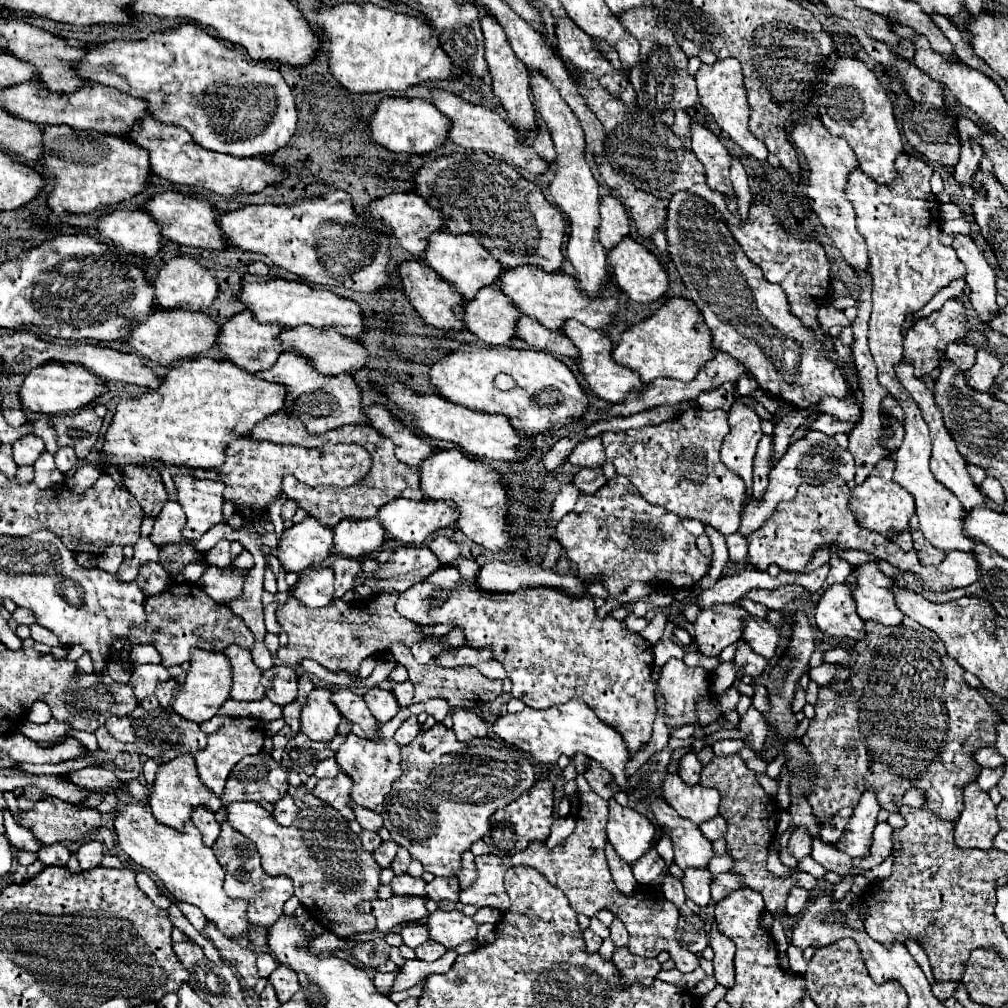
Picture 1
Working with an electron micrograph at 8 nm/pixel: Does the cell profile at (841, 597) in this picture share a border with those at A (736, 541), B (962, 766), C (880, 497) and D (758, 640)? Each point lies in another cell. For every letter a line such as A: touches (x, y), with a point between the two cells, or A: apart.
A: apart
B: touches (865, 633)
C: apart
D: apart

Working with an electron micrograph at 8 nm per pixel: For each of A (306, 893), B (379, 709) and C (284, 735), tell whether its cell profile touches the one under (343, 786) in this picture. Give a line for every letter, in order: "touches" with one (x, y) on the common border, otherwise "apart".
A: touches (338, 811)
B: apart
C: apart

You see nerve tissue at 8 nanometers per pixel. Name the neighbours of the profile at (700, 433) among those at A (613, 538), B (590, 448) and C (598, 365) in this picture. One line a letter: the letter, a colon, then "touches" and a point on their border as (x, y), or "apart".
A: touches (646, 499)
B: touches (602, 447)
C: apart

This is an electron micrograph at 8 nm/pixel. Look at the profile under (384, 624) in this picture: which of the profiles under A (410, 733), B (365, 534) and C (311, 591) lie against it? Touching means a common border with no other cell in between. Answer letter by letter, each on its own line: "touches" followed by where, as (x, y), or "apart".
A: apart
B: apart
C: touches (309, 606)

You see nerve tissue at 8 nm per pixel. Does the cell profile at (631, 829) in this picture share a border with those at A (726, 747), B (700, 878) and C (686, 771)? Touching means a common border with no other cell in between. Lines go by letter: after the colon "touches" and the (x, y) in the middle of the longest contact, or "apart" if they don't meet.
A: apart
B: apart
C: apart

